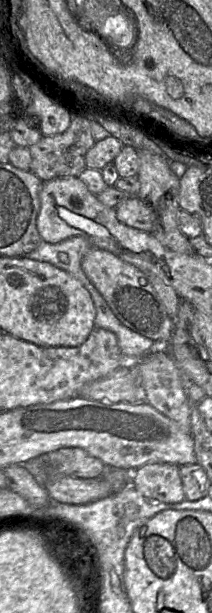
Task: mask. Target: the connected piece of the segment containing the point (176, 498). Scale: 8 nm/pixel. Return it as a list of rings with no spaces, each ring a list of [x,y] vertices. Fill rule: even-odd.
[[[175,464],[143,465],[132,471],[131,485],[147,500],[158,500],[168,504],[185,500],[179,466]]]

